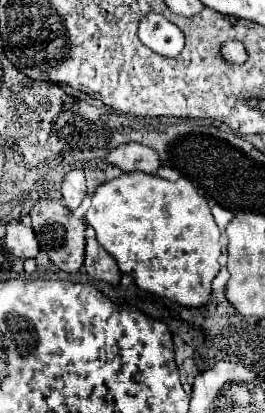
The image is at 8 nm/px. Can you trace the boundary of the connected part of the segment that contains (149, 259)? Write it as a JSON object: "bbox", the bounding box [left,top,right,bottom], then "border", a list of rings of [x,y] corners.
{"bbox":[86,172,220,308],"border":[[[144,172],[122,174],[98,186],[86,212],[86,222],[96,230],[96,238],[106,248],[106,252],[114,256],[120,272],[130,274],[140,290],[168,298],[188,308],[198,308],[208,302],[210,284],[220,270],[220,230],[212,218],[207,197],[198,194],[196,186],[190,180],[180,178],[176,182],[170,182]]]}

